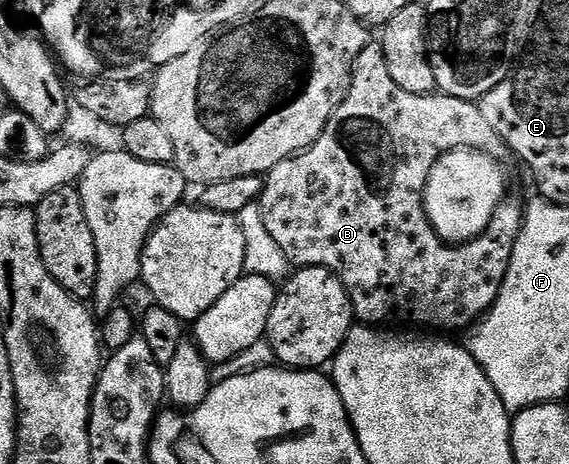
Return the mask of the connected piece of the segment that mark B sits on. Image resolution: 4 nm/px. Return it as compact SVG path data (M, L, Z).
M370 41L353 62L353 79L343 104L339 104L339 108L333 113L331 120L327 120L323 132L315 140L315 144L307 150L302 150L300 154L275 164L275 168L271 168L269 173L264 175L265 187L259 199L263 224L267 224L267 232L271 232L275 244L279 244L279 248L283 248L283 256L287 256L287 260L294 267L322 266L338 278L343 284L343 288L349 293L349 303L353 306L353 316L358 323L380 327L382 324L414 322L417 325L414 327L428 328L433 332L465 329L468 331L478 319L488 314L499 296L499 288L507 276L511 252L515 248L515 240L521 231L525 211L522 203L512 202L512 200L503 201L499 204L491 224L487 224L485 231L472 242L450 244L442 240L429 223L429 217L425 211L425 185L431 168L435 168L438 160L448 150L460 149L482 150L485 154L494 156L500 155L500 150L503 150L501 137L495 132L495 128L491 128L491 124L487 124L480 105L468 98L456 98L450 94L440 92L416 94L399 88L399 84L395 84L395 80L391 80L391 72L387 72L387 60L380 41Z

